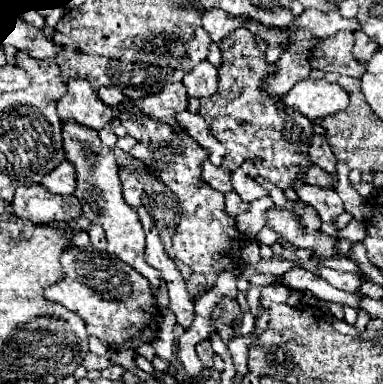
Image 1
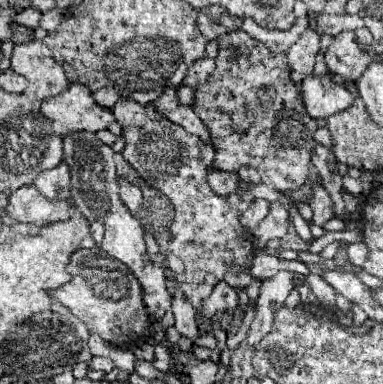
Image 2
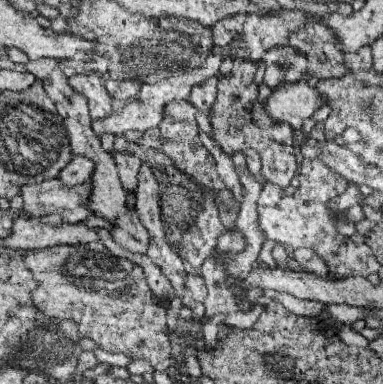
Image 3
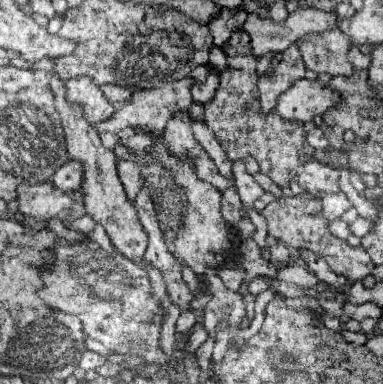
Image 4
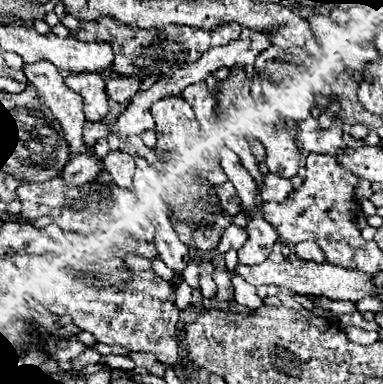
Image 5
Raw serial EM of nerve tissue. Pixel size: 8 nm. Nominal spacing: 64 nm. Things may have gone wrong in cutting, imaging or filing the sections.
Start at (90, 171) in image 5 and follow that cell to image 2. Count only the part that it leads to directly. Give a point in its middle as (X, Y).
(57, 184)

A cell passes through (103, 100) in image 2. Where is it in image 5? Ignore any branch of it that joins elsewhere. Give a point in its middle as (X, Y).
(120, 89)

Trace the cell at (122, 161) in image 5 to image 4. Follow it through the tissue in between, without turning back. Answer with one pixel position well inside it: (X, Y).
(130, 176)

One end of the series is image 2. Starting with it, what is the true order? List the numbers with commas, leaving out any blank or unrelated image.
2, 1, 4, 3, 5

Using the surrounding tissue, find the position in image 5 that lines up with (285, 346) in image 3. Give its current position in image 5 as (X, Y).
(291, 341)

